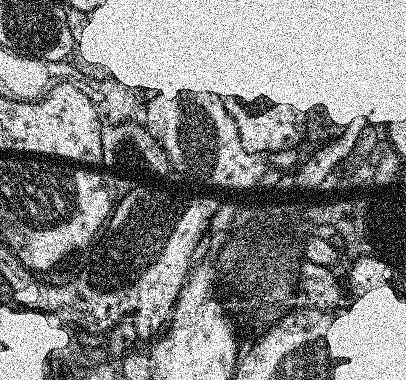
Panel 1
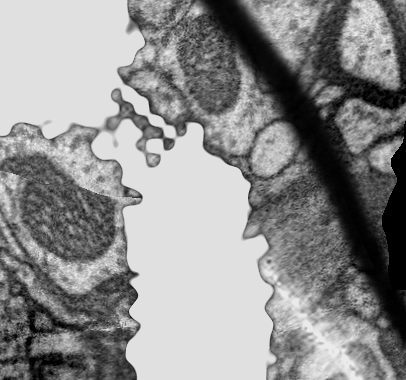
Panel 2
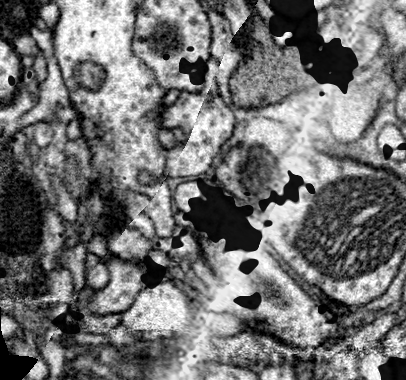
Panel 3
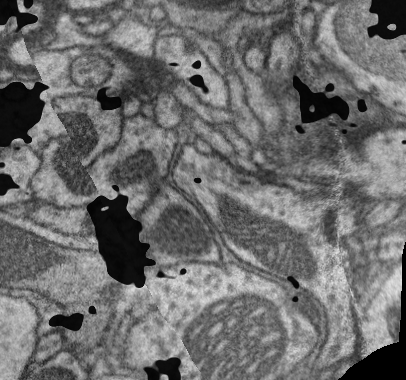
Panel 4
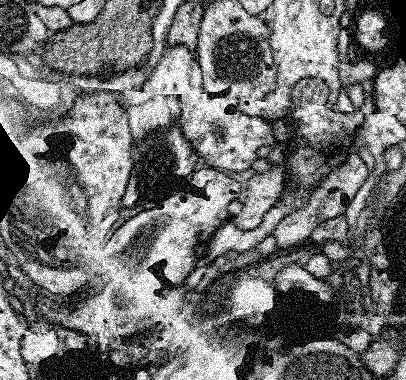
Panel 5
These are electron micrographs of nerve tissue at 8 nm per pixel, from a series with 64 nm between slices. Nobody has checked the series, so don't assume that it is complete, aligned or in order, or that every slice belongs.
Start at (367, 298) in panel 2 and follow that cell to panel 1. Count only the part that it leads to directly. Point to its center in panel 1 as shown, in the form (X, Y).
(318, 283)

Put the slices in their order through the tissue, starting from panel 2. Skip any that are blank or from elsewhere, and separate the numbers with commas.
2, 1, 4, 5, 3

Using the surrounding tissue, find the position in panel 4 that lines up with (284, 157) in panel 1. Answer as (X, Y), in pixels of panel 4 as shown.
(129, 97)

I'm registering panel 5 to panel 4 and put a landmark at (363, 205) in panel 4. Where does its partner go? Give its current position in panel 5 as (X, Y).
(156, 371)

